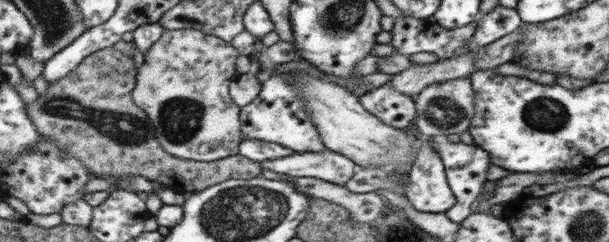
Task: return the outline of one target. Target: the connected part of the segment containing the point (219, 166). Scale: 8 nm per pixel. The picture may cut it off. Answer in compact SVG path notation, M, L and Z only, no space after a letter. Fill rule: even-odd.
M109 46L107 49L99 50L98 53L94 53L87 56L87 58L83 58L83 61L79 63L71 72L68 72L63 78L49 83L47 92L45 92L45 94L39 95L37 100L31 102L31 104L26 105L28 119L31 120L33 126L36 128L36 131L40 134L40 136L48 136L48 138L52 138L52 140L54 140L63 150L74 154L74 156L76 156L91 173L97 174L97 176L102 178L107 178L108 176L134 177L135 175L141 175L145 178L148 178L151 182L160 182L165 186L165 188L177 190L179 193L190 195L192 193L205 190L209 186L213 186L219 184L220 182L225 182L231 179L247 180L260 176L263 169L260 163L249 160L249 158L239 154L211 162L199 162L177 158L174 155L165 152L159 142L156 141L153 125L151 124L151 121L148 120L146 112L133 102L132 90L136 85L137 73L138 71L135 68L135 61L133 57L123 56L123 54L115 50L113 46Z

